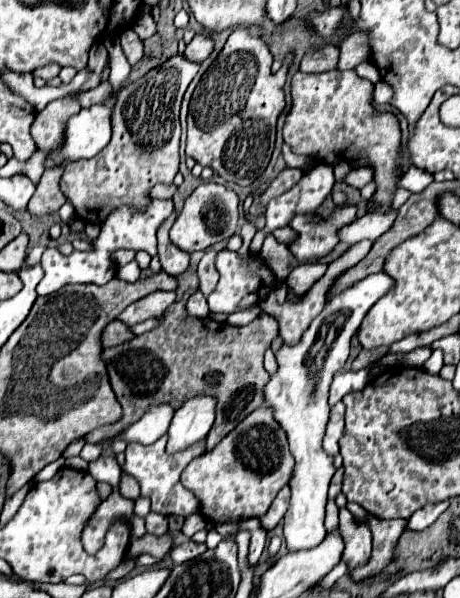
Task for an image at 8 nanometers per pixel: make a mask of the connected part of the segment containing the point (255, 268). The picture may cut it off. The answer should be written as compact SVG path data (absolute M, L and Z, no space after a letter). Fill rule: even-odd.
M223 248L217 252L215 266L221 274L221 280L219 280L215 292L209 294L209 298L207 298L211 312L233 314L237 310L247 310L247 308L259 306L281 284L279 278L275 276L275 272L271 270L269 262L261 254L247 252L247 256L241 256L237 250L233 252L233 250Z

